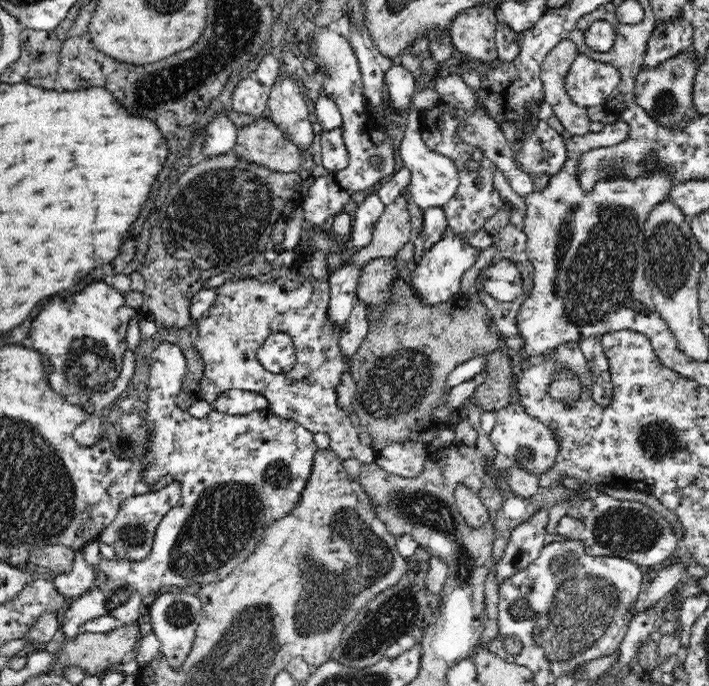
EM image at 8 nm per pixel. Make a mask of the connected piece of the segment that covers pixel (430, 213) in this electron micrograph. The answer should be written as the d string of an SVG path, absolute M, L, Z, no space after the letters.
M433 207L426 210L423 214L423 227L419 233L411 236L411 243L414 245L413 262L415 264L429 254L434 244L437 244L444 238L448 224L443 208Z

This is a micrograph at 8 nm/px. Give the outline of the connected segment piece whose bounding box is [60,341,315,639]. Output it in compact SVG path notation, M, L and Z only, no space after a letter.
M166 341L158 344L151 352L150 372L148 376L148 410L144 420L148 423L148 441L146 454L139 462L140 479L148 485L157 483L163 476L172 475L180 481L181 496L178 504L171 508L159 526L156 527L151 553L144 559L104 559L100 555L99 541L92 541L81 550L84 560L93 568L103 571L105 578L95 589L88 590L82 596L69 601L61 622L63 636L66 639L77 637L85 622L101 616L112 616L122 624L136 623L140 616L142 600L148 594L160 595L160 590L173 586L181 590L192 584L210 584L224 580L240 563L252 554L259 543L263 530L275 522L292 514L303 490L306 488L312 472L314 460L313 438L308 429L294 419L278 416L270 408L266 411L252 411L245 415L229 415L212 409L203 418L195 418L182 411L176 405L176 395L181 387L186 370L187 359L179 345Z

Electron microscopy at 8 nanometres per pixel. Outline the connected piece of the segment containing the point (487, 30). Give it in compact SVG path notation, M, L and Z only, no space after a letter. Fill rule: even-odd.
M474 6L453 18L448 33L455 48L464 55L486 63L496 62L496 24L494 10Z

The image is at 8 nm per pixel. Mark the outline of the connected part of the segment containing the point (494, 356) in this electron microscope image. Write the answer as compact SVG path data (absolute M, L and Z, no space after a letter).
M504 347L486 356L483 370L484 382L474 390L468 401L478 406L479 410L492 412L514 402L512 399L514 374Z

